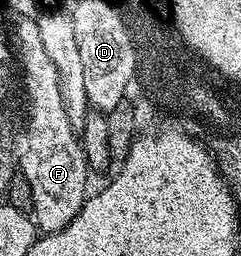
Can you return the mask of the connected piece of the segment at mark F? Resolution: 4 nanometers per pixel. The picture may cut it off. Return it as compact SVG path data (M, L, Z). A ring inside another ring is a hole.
M22 21L16 33L16 51L22 54L20 69L29 76L29 93L33 98L32 127L25 139L24 157L28 182L32 182L32 218L39 232L49 233L64 229L80 213L88 198L87 162L76 129L68 121L60 93L60 77L56 65L44 53L37 22Z

